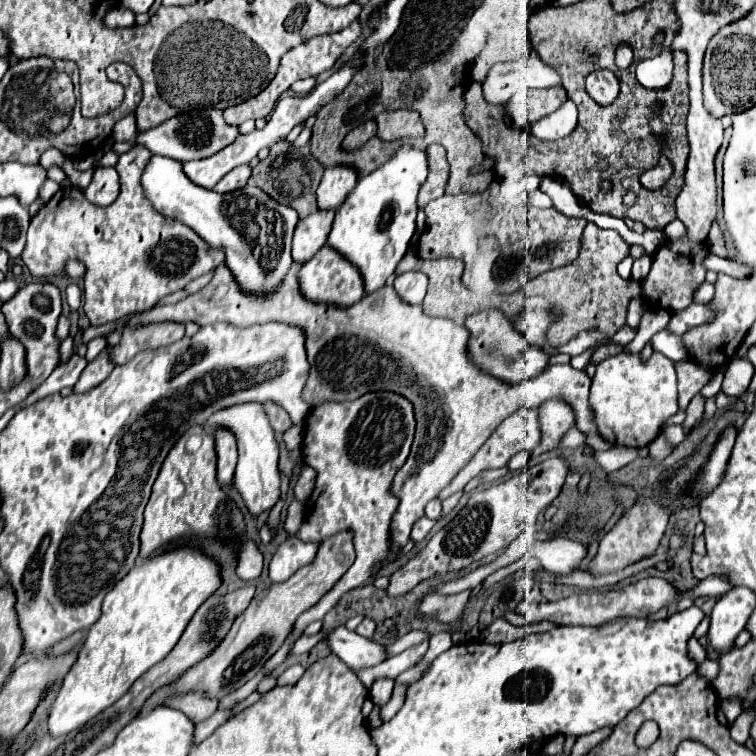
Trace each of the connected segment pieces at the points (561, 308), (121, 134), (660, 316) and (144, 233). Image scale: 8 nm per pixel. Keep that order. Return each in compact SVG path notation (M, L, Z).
M588 222L586 228L584 228L584 236L582 236L584 244L582 244L582 250L580 250L580 256L576 262L564 266L564 268L556 268L556 270L548 270L536 278L532 278L524 288L522 292L526 296L544 296L548 302L550 302L550 310L554 314L554 324L550 324L548 328L548 334L546 334L546 342L548 346L562 346L566 344L570 338L578 336L580 332L584 330L596 330L600 334L606 334L606 336L614 336L616 330L620 326L626 324L626 308L628 308L628 302L636 296L642 296L642 286L638 282L628 282L624 278L620 278L620 274L616 272L616 266L626 258L626 254L630 252L630 256L634 259L640 258L642 254L646 253L644 248L640 245L628 246L622 236L616 232L616 230L594 230L594 222Z
M128 114L126 118L118 120L116 126L114 126L114 132L112 132L112 138L116 142L128 142L128 140L134 140L136 138L136 118L134 114Z
M665 309L647 310L640 321L635 339L625 346L627 354L641 352L654 334L666 328L671 315Z
M132 146L120 154L115 168L122 188L114 204L106 208L94 206L80 188L66 186L50 198L28 228L22 260L28 264L32 276L66 275L64 266L68 258L80 260L86 266L84 312L92 326L154 308L164 296L182 290L188 282L224 260L224 254L208 246L194 230L152 210L140 186L146 162L146 148Z

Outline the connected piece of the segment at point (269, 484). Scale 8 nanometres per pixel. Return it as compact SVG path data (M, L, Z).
M238 404L230 406L226 410L216 412L208 418L208 426L226 426L230 428L238 438L238 462L242 466L236 466L234 474L234 486L240 490L248 510L252 514L260 514L262 510L268 510L276 504L280 496L280 474L278 474L278 442L274 438L274 430L264 414L262 404Z

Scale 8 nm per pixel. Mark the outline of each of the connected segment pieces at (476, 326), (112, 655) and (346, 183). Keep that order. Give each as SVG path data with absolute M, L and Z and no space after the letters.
M486 310L486 312L472 314L466 318L466 326L472 332L468 340L470 360L480 370L484 370L494 378L500 378L504 382L522 382L526 378L538 376L548 366L550 354L538 346L528 344L524 336L520 336L520 332L512 328L512 322L500 310Z
M178 548L172 552L166 552L158 558L146 560L144 564L132 568L104 598L102 602L102 616L100 620L90 626L88 636L80 648L80 654L74 662L74 666L64 676L62 688L52 704L50 716L48 716L48 734L50 736L64 736L80 726L84 726L88 720L92 720L96 714L112 706L118 698L122 698L132 682L140 678L148 668L152 668L156 662L160 662L180 640L186 624L198 610L198 606L220 586L220 570L214 560L202 556L196 548Z
M334 166L324 170L324 178L318 186L318 208L320 210L338 210L352 188L356 188L358 176L354 168Z

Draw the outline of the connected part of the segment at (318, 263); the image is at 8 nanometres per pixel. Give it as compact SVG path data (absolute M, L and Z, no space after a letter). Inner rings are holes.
M330 246L320 248L316 256L302 266L298 280L300 280L302 296L316 304L332 304L338 308L350 308L364 296L364 284L362 284L360 272Z

